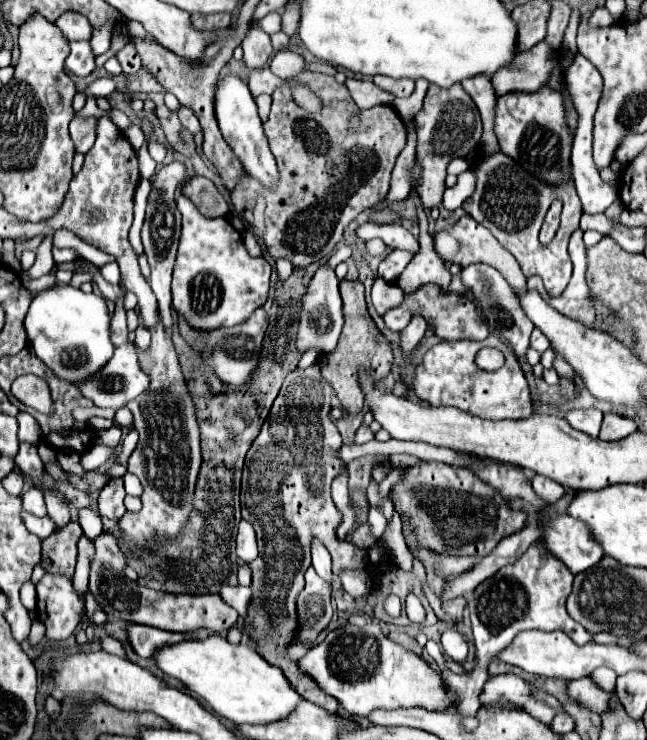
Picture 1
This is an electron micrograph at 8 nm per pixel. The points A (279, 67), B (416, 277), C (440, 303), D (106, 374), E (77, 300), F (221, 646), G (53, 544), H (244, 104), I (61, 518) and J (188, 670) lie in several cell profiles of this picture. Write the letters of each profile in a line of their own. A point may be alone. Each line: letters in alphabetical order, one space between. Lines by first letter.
A
B
C
D
E
F J
G
H
I

